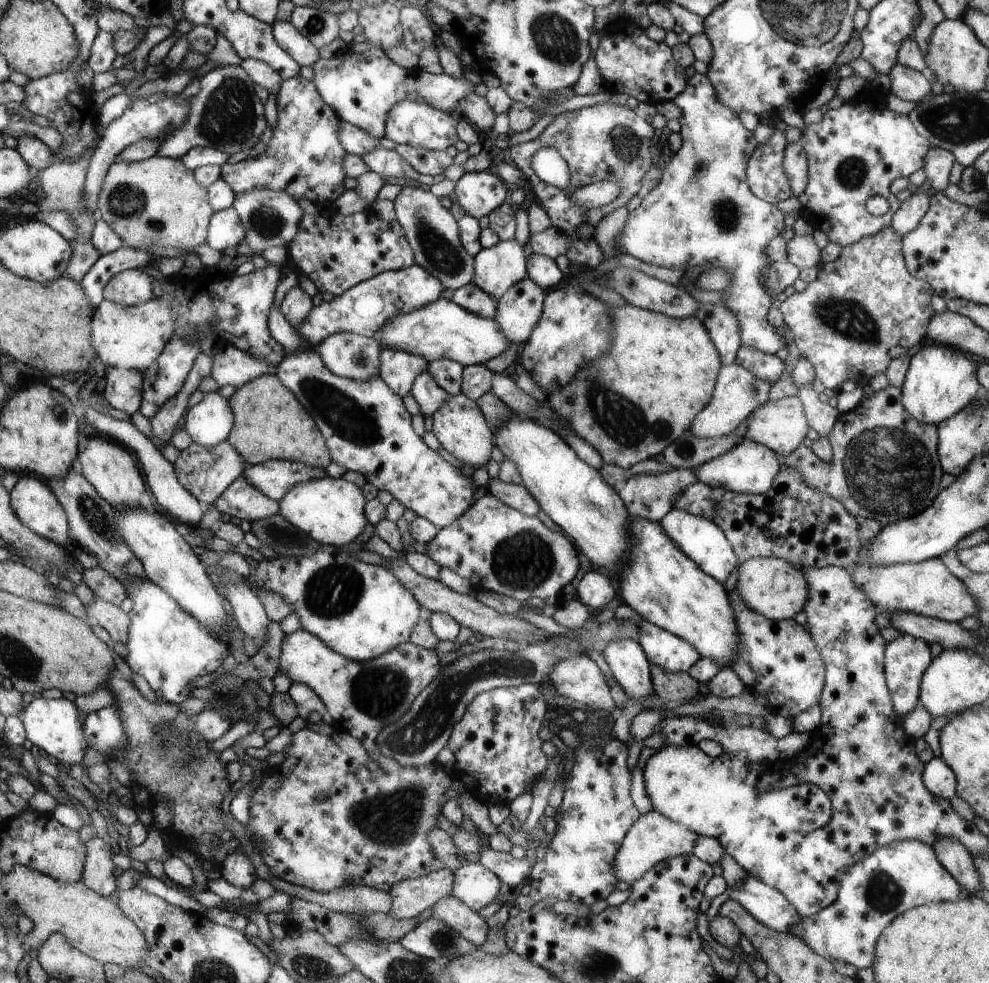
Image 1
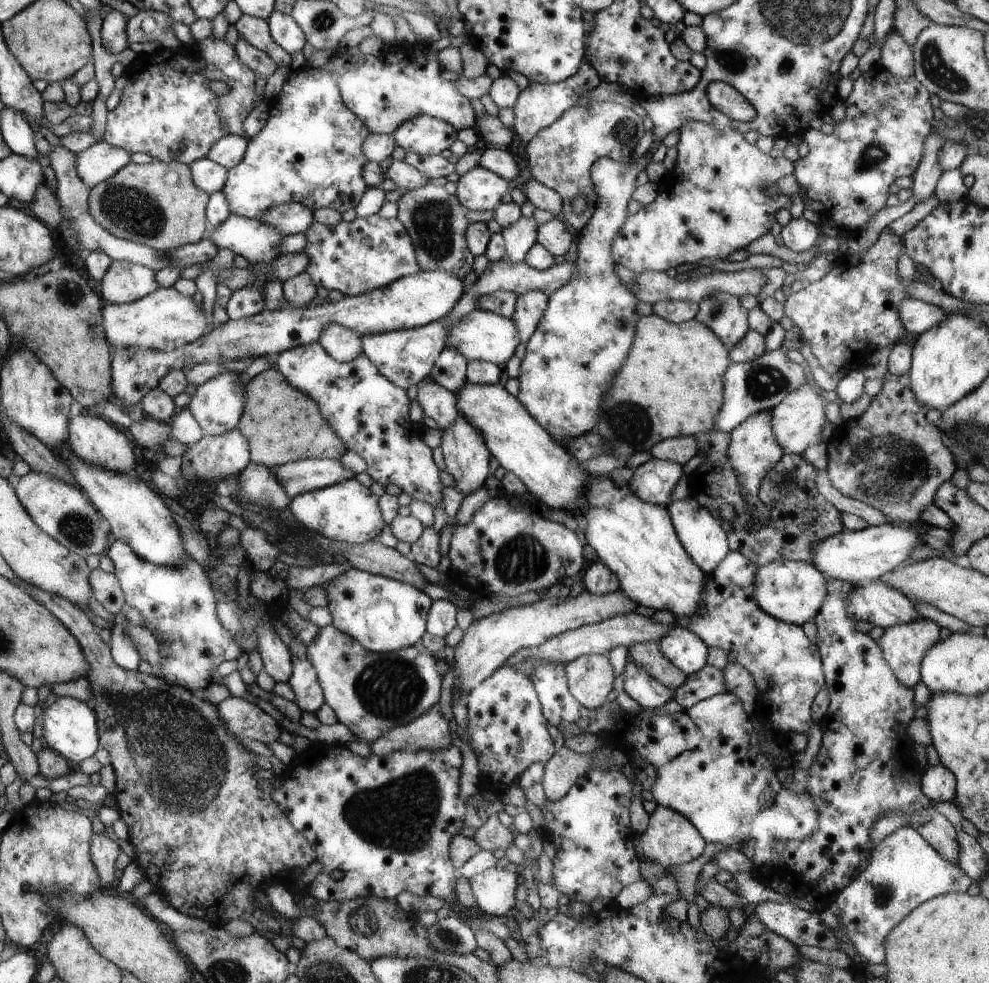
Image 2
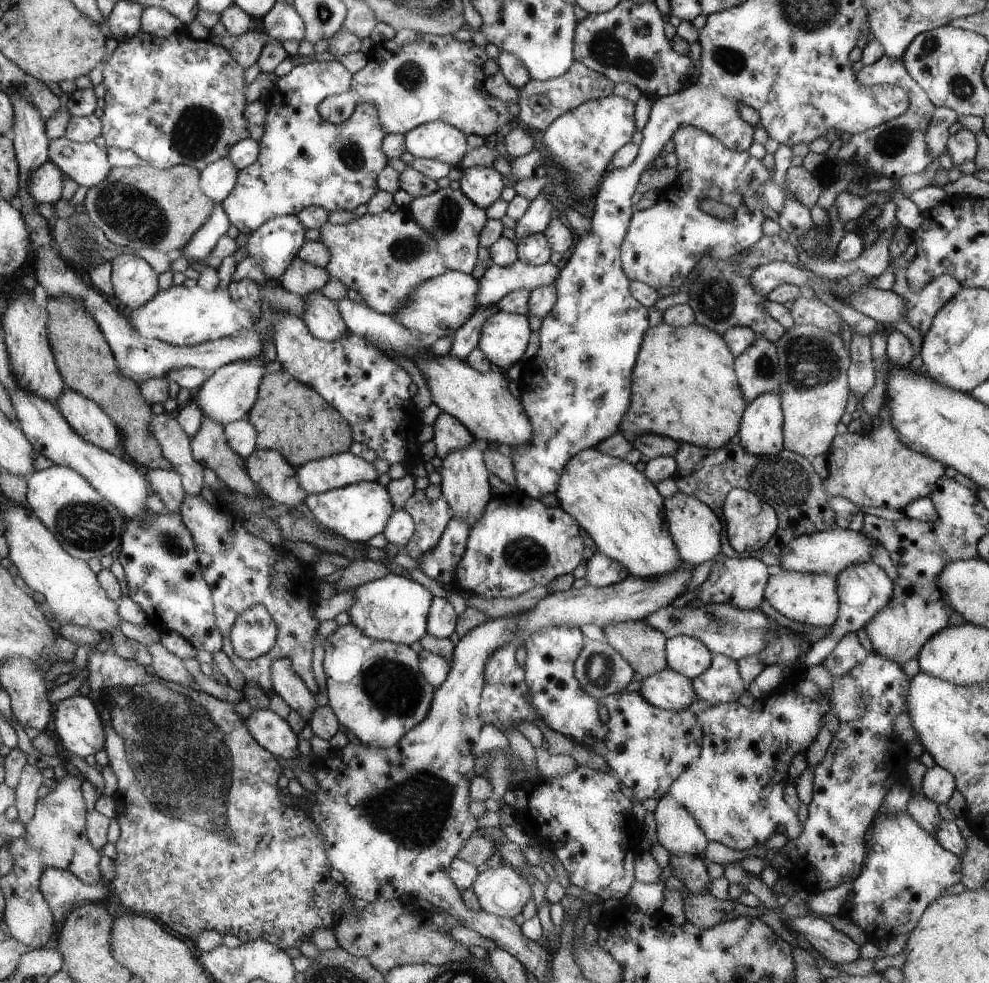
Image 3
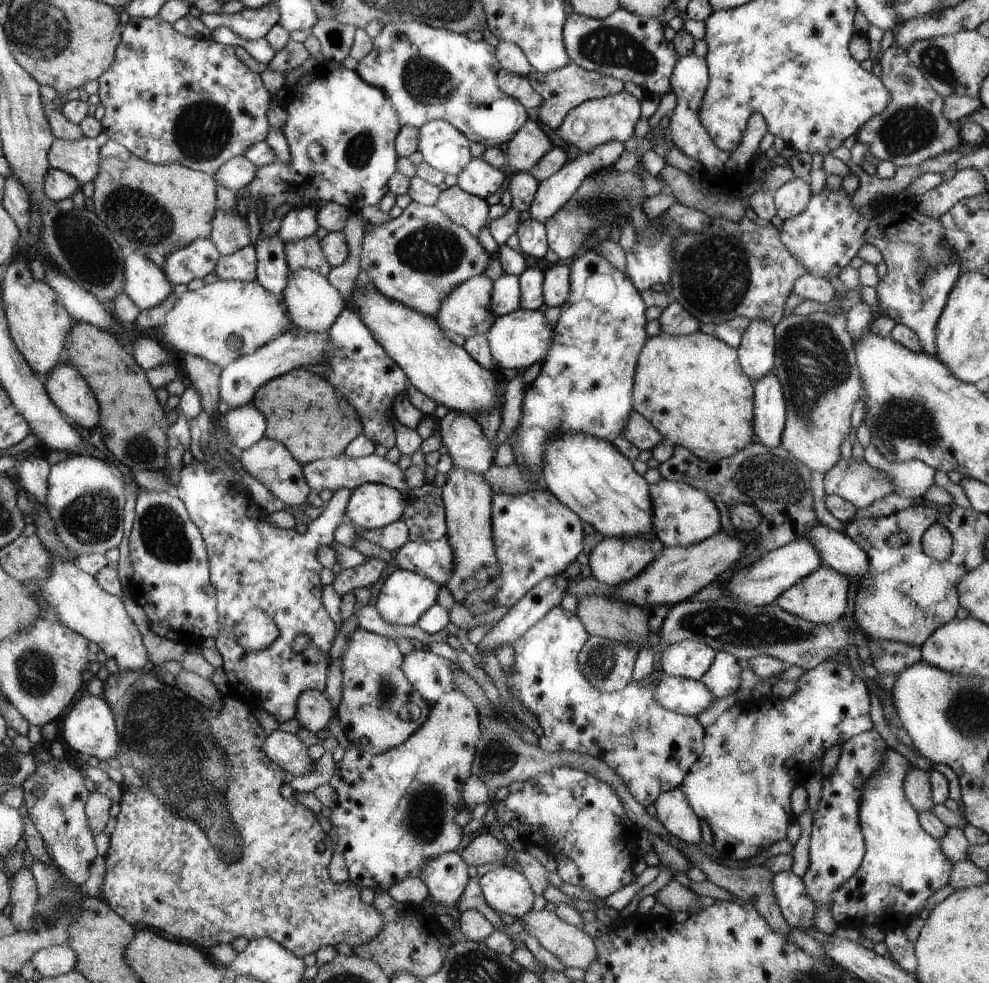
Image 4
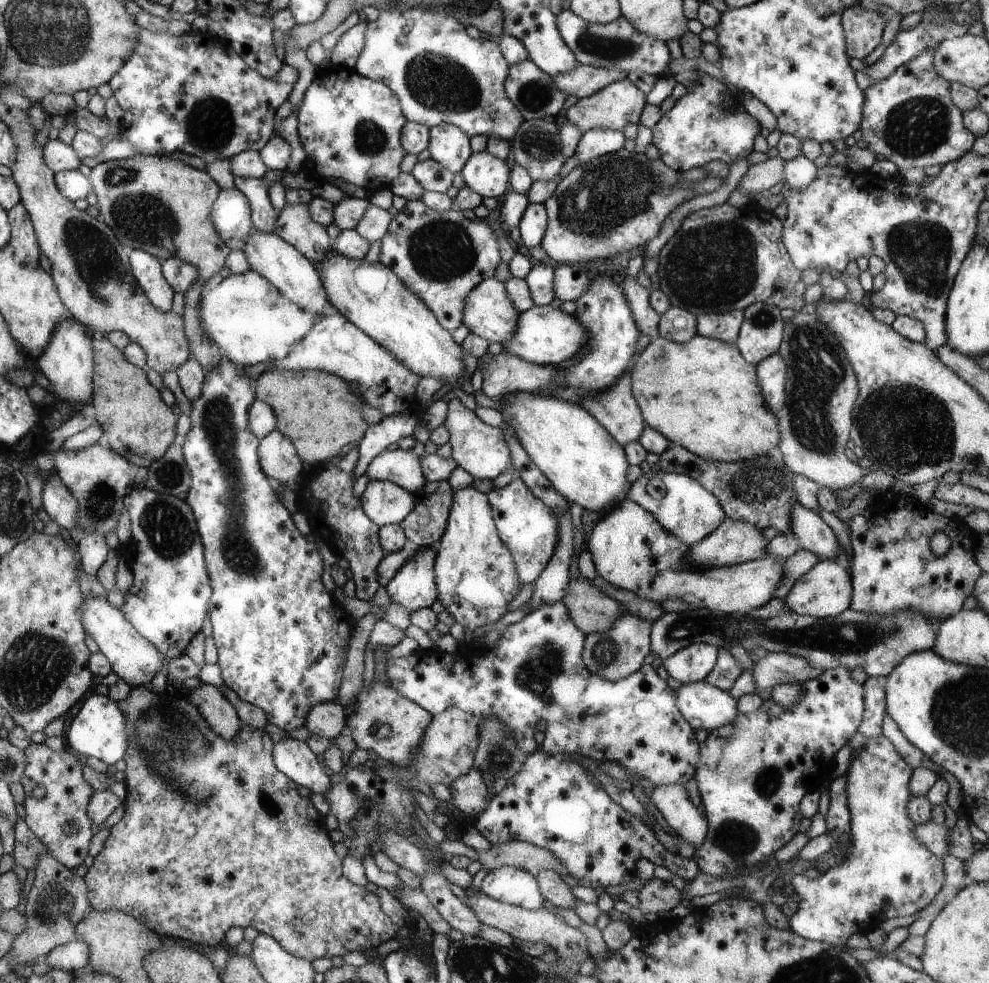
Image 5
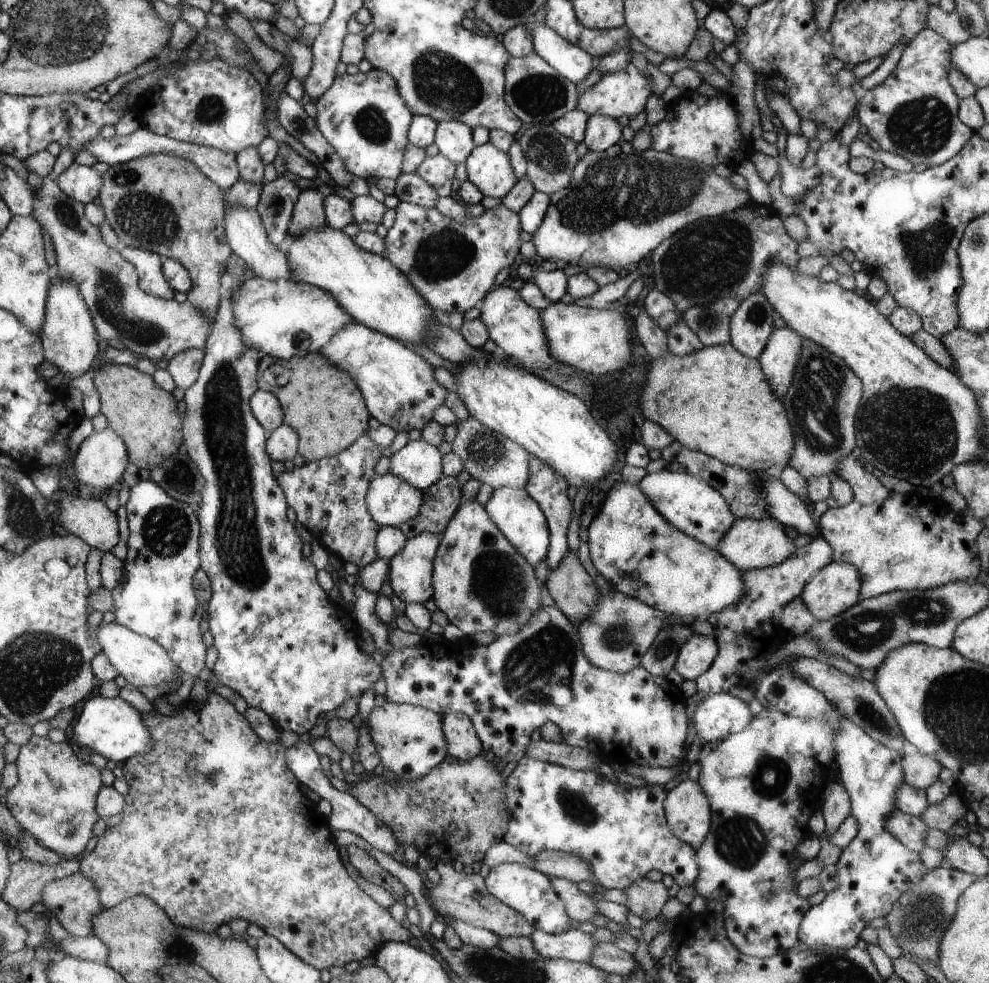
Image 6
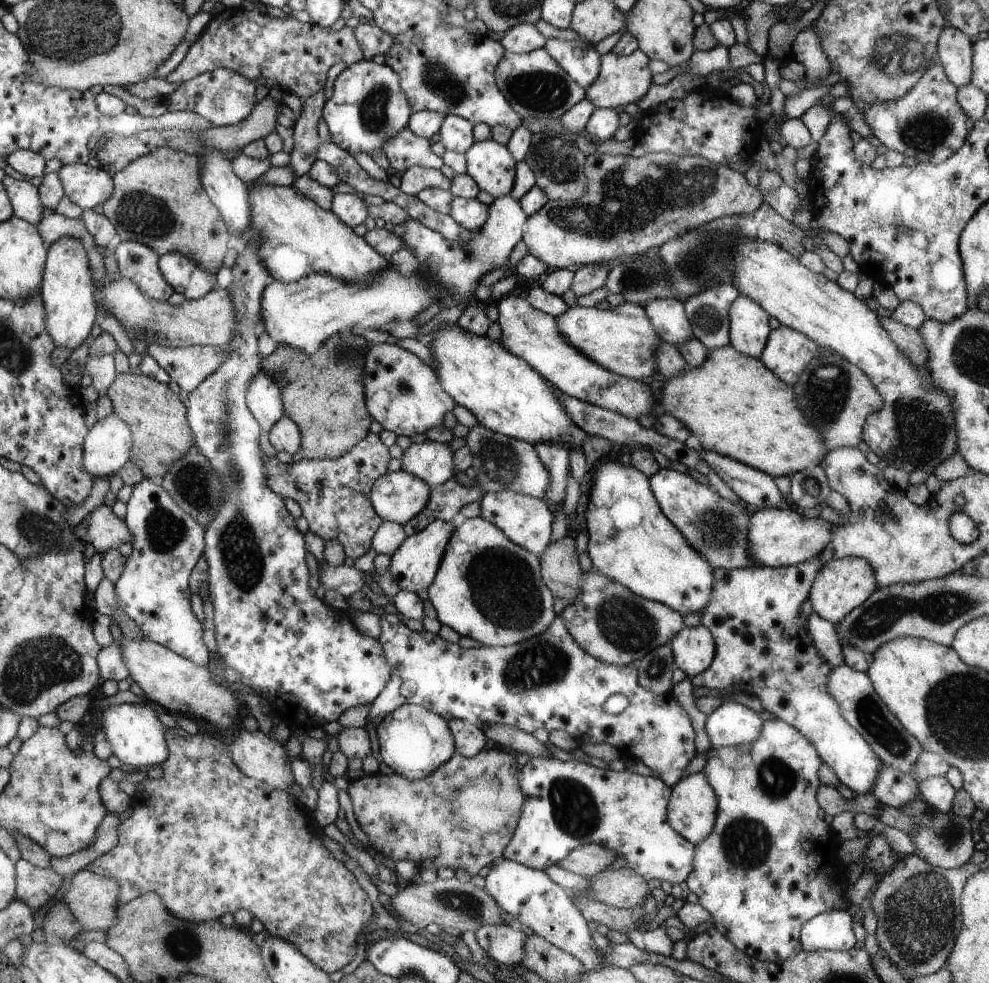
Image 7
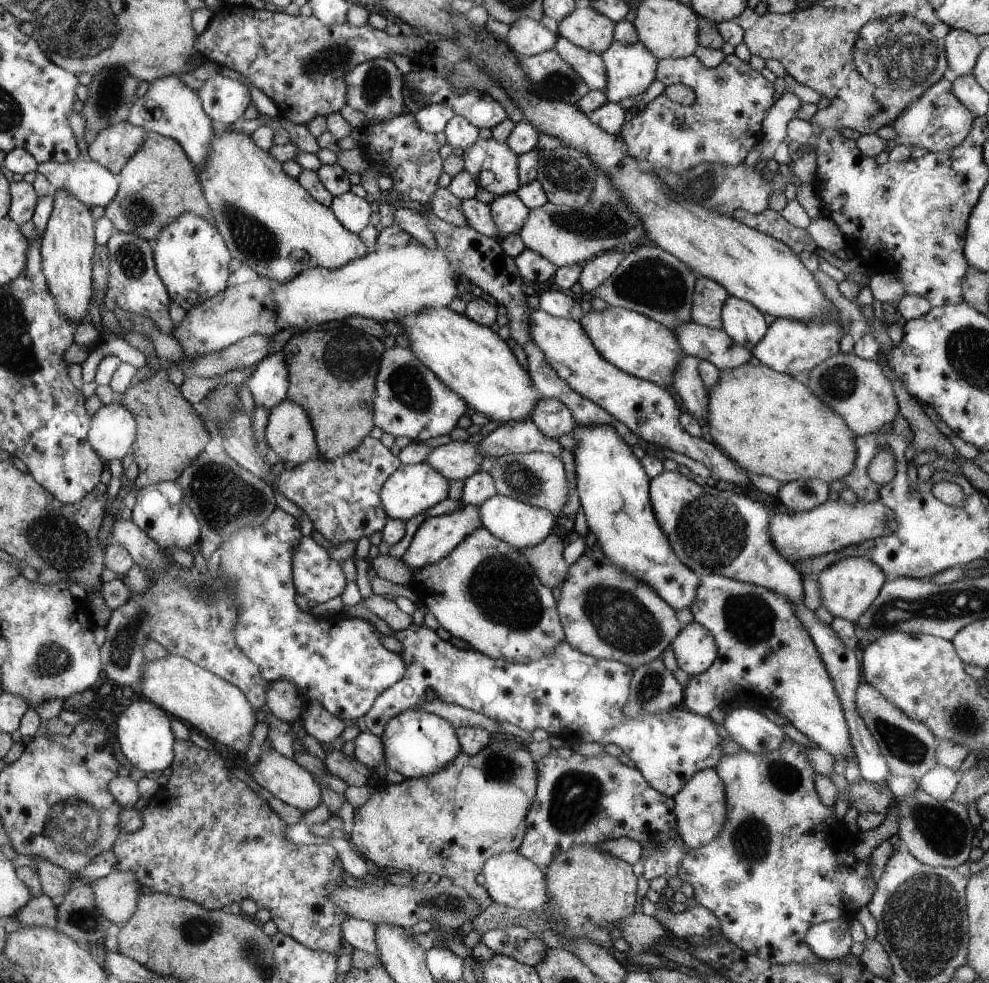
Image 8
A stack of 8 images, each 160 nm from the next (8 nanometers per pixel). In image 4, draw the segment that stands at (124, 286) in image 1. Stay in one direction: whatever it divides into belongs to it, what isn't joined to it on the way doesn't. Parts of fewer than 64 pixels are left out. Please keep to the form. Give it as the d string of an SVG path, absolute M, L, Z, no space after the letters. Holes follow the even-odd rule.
M128 251L125 257L125 293L141 310L150 310L164 302L172 284L149 257Z

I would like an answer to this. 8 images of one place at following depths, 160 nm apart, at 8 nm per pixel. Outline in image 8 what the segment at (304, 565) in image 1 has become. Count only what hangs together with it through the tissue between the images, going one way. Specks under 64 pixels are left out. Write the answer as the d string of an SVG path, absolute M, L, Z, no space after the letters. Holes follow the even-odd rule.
M460 501L460 506L449 514L426 517L414 533L413 539L401 560L406 562L413 572L416 569L428 567L448 556L464 539L482 526L480 508Z

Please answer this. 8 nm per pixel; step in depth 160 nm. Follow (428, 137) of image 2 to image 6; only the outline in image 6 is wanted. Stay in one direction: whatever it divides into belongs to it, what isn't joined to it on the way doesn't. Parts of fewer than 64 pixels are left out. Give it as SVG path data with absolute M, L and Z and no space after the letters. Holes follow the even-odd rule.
M440 121L435 130L434 144L455 165L464 163L475 147L472 128L460 121Z

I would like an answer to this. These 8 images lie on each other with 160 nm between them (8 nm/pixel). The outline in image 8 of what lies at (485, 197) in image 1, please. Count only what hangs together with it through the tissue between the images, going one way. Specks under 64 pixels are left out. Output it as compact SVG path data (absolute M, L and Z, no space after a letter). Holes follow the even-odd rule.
M480 139L472 147L466 149L461 155L464 168L478 183L480 188L492 192L495 197L515 193L520 187L520 156L514 154L512 149L503 141L496 139Z

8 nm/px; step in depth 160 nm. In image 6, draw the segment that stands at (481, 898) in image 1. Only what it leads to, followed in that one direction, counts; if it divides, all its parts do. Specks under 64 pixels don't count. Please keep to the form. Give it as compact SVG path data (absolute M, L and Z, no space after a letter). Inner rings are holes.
M504 863L493 866L488 877L485 879L488 892L492 893L498 900L506 903L518 914L525 916L526 920L533 926L546 934L560 935L569 931L570 917L566 912L563 900L552 886L548 875L541 873L538 869L518 863Z

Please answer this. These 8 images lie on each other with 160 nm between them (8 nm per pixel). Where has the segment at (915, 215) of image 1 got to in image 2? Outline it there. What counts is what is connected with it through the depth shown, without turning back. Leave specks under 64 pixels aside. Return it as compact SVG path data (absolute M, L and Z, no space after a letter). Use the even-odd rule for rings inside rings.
M930 133L924 141L923 153L918 168L913 174L912 192L918 203L934 196L935 186L944 172L939 163L939 154L945 140L938 133Z

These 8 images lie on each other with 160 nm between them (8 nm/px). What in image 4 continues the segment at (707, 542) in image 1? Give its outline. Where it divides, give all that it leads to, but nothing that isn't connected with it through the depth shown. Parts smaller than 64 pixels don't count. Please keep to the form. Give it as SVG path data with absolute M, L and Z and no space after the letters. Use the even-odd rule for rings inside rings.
M660 479L649 484L649 491L653 508L653 529L666 547L690 546L710 538L721 529L718 507L703 490L685 482Z

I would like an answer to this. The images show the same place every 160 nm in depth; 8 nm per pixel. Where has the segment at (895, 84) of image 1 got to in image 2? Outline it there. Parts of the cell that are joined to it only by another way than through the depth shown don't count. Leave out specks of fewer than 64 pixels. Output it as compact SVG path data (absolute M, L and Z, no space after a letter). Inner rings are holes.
M896 30L890 31L887 36L888 38L881 44L881 58L878 63L897 79L906 80L913 77L914 57L912 47Z

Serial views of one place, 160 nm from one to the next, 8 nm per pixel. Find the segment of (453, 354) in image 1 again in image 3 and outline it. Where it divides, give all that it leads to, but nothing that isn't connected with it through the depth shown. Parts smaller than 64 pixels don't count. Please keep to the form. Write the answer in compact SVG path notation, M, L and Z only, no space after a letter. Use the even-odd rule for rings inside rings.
M500 310L482 327L477 347L503 372L522 360L532 332L527 316Z

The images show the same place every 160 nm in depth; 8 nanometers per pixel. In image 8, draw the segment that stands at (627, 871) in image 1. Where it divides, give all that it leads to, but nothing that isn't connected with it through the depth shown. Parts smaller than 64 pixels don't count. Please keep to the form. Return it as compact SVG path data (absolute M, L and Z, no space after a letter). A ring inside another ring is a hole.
M716 769L696 773L672 798L675 800L678 834L688 850L700 848L718 836L727 819L727 800L724 783Z

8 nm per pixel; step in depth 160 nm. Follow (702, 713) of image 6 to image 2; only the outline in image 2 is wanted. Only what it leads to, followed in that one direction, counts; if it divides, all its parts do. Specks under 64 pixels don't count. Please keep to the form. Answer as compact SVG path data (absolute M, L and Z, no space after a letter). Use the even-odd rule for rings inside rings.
M629 658L623 673L626 677L624 690L644 709L660 709L660 706L673 700L674 689L651 677L642 667L631 663Z

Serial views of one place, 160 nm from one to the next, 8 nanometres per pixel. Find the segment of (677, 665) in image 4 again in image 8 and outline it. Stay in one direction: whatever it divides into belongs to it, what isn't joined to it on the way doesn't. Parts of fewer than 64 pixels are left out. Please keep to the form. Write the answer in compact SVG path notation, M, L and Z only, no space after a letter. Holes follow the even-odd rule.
M693 621L671 642L676 662L689 676L703 673L717 659L717 644L712 633Z

